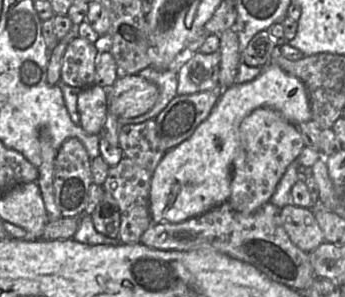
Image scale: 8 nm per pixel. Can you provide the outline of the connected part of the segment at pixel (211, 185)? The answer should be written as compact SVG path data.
M276 64L264 67L261 74L249 82L224 89L209 116L188 139L167 151L153 172L150 191L153 223L179 223L227 202L231 194L233 160L239 148L239 127L243 119L258 107L275 109L294 125L312 120L309 97L304 84Z

